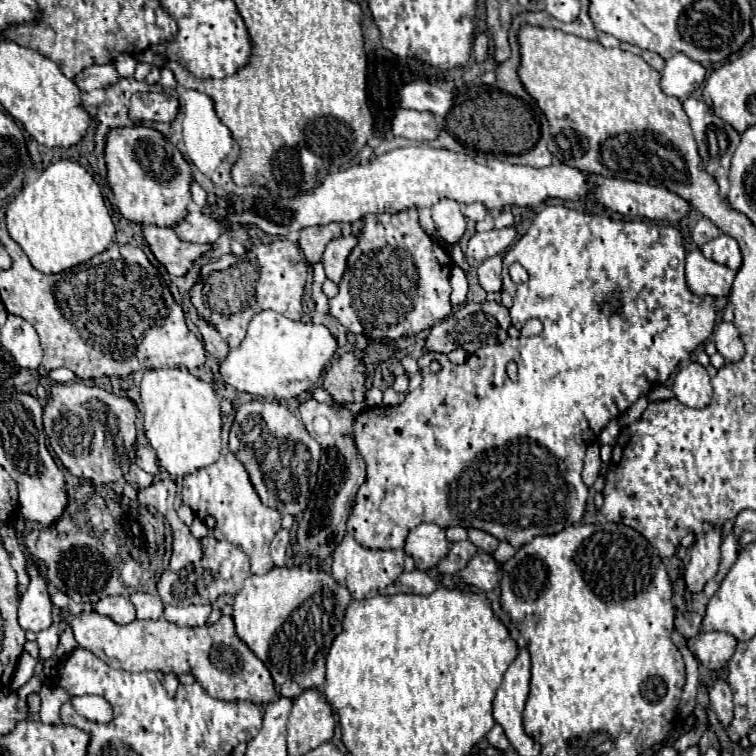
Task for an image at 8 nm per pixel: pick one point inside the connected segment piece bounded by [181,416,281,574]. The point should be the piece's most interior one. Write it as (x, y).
(221, 495)

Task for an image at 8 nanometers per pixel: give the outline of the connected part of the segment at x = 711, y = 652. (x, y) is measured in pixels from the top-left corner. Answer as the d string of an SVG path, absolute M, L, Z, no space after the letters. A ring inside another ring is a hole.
M701 632L693 640L695 658L709 670L723 668L737 648L737 638L727 632Z

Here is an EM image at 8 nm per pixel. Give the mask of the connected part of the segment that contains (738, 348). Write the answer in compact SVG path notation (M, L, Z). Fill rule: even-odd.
M719 322L713 336L715 336L717 352L727 362L739 362L745 356L745 344L733 322Z

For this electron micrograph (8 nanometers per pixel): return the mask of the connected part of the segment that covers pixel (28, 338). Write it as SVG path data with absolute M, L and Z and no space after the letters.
M9 314L1 328L1 344L11 352L21 368L37 370L41 366L41 346L37 332L27 320Z

